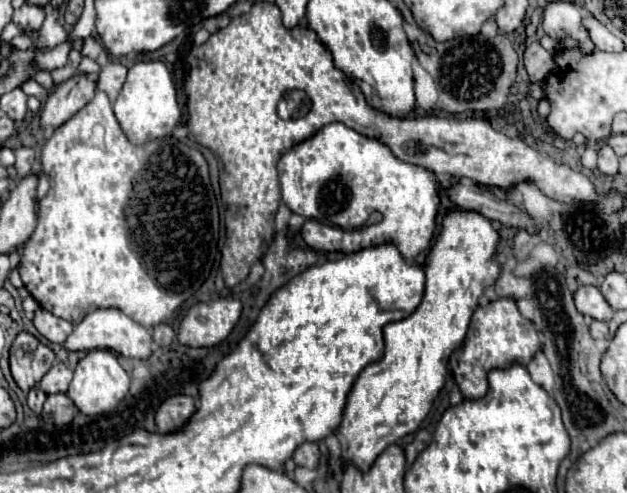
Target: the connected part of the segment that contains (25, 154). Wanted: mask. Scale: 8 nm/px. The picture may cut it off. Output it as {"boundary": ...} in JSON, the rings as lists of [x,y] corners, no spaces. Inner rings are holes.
{"boundary":[[[20,147],[16,149],[16,171],[18,171],[18,179],[26,177],[32,173],[32,165],[34,165],[36,153],[32,147]]]}

